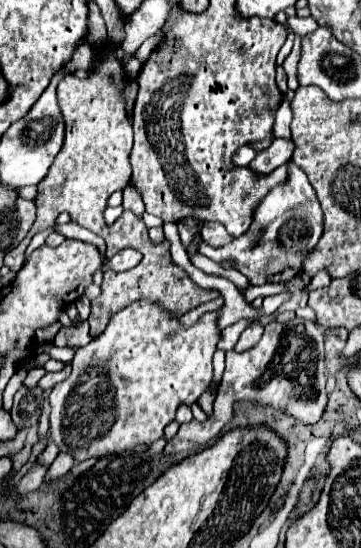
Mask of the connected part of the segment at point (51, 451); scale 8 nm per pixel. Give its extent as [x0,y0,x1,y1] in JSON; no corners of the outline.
[38,441,59,465]

